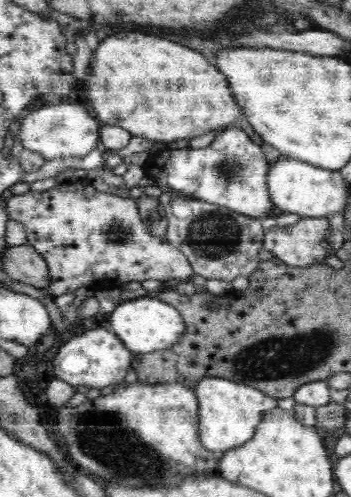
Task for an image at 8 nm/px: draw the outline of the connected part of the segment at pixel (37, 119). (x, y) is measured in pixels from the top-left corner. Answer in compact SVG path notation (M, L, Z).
M79 97L64 99L59 104L42 105L19 120L19 138L26 150L39 153L45 161L57 158L83 157L100 148L99 120L95 120Z

